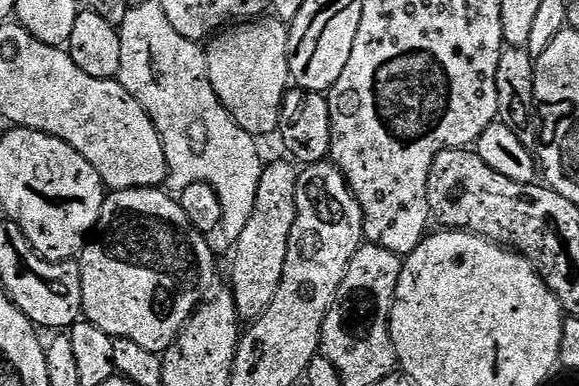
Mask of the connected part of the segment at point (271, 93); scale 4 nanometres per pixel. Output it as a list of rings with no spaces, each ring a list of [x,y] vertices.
[[[277,18],[266,19],[233,25],[217,33],[205,49],[212,90],[234,121],[255,138],[274,136],[279,131],[282,104],[292,84],[288,66],[289,27]]]

